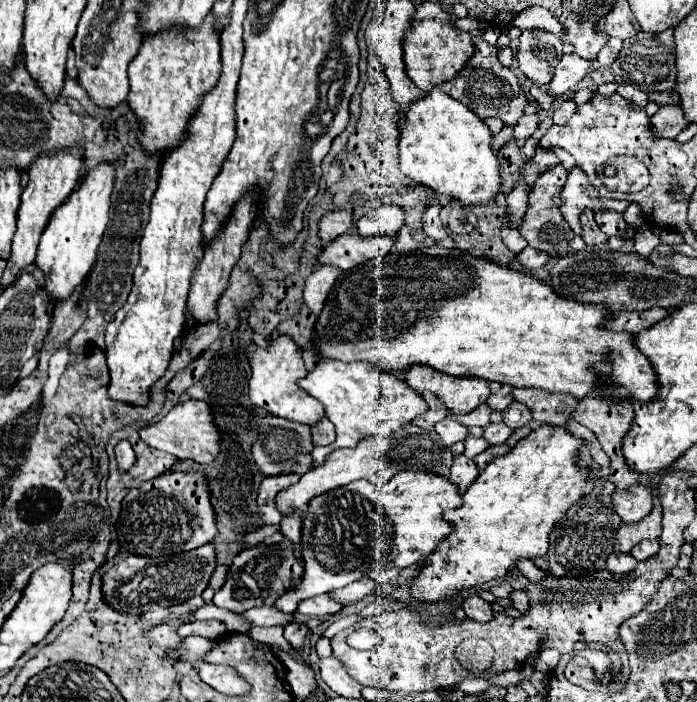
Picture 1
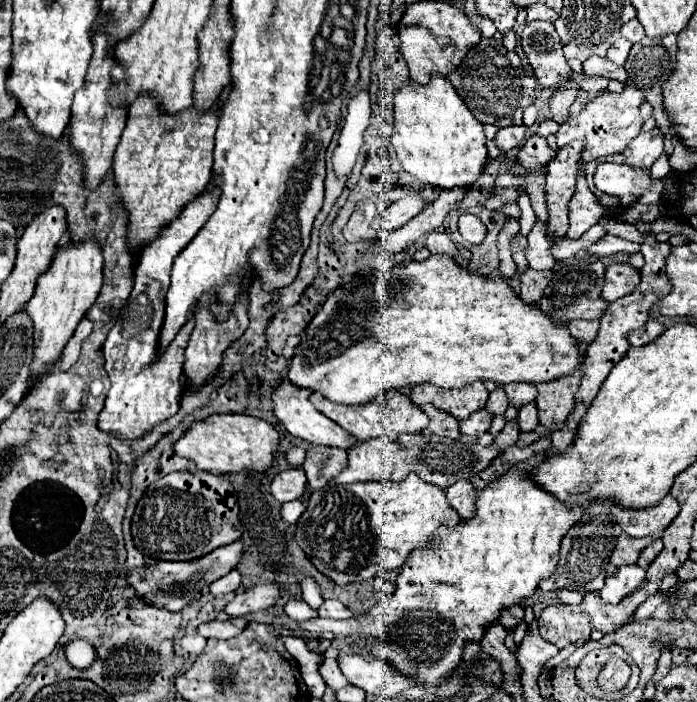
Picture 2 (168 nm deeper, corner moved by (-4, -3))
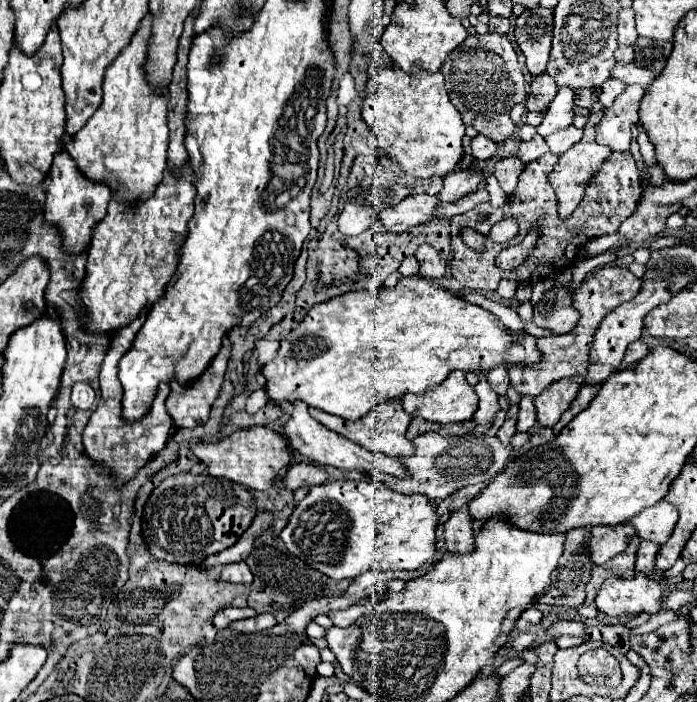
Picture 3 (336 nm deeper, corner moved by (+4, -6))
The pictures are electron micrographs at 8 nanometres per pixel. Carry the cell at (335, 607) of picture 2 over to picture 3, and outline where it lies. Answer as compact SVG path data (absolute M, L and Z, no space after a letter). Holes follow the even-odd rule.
M352 605L352 607L344 609L344 611L330 611L328 617L332 619L332 623L336 627L350 627L364 613L368 613L368 607L364 607L364 605Z

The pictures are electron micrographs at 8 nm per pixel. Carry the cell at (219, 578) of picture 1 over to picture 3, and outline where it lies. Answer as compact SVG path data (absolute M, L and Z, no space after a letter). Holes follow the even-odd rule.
M242 561L242 563L232 563L232 565L226 565L220 573L220 579L224 581L238 581L238 583L252 583L254 575L250 571L250 567Z

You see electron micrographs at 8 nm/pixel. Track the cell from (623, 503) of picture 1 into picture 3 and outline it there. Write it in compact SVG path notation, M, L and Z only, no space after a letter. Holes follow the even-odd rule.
M664 499L630 519L630 523L636 527L636 533L642 539L654 541L658 545L664 545L668 541L676 521L678 521L678 509L666 503Z

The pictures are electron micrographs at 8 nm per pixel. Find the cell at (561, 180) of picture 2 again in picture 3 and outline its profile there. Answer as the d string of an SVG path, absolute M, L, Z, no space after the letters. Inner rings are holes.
M596 109L596 111L590 115L588 123L586 123L584 137L582 137L576 145L572 145L566 153L560 155L560 161L556 163L554 171L550 173L550 185L552 185L552 189L554 189L556 195L558 195L558 213L560 213L562 219L568 217L568 215L578 207L578 203L584 199L584 189L590 185L590 181L592 181L592 177L598 173L600 165L602 165L602 163L608 159L608 155L612 153L610 147L604 147L604 145L598 145L598 143L596 143L596 131L594 131L594 127L600 123L600 119L602 119L602 111Z

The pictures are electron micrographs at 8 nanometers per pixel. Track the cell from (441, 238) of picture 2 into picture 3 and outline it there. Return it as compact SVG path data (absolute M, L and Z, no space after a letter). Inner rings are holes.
M420 245L414 257L420 263L420 273L424 273L426 279L440 279L446 275L446 261L438 257L436 249L430 245Z

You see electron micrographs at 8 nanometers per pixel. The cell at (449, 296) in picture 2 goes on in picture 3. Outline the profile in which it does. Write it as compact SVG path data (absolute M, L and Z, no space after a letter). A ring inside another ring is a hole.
M416 275L404 277L394 291L354 291L314 305L300 325L280 341L276 357L262 367L262 375L266 377L270 403L304 401L320 411L356 421L384 401L398 399L404 393L424 393L428 387L440 385L454 369L478 373L490 371L500 363L530 365L538 361L540 351L536 349L536 337L508 331L498 323L496 315Z

